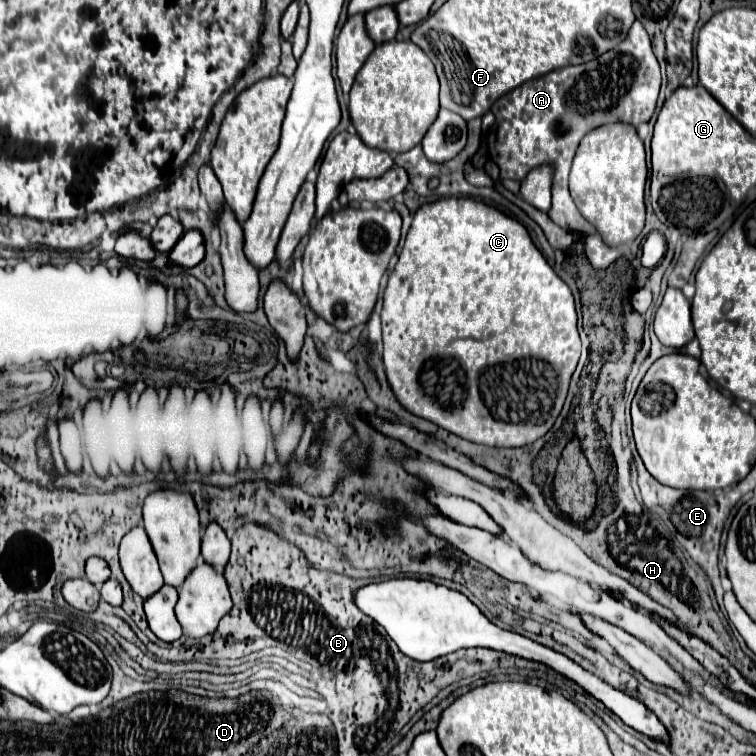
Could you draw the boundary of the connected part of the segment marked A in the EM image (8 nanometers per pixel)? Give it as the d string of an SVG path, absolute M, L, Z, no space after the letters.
M636 20L628 32L628 36L612 50L602 54L600 58L578 64L578 66L564 66L558 70L552 70L536 80L524 82L516 90L504 94L494 106L492 114L496 116L496 122L488 130L488 152L490 158L500 168L500 179L523 180L534 168L540 168L544 164L552 166L552 210L550 220L556 222L560 228L570 232L582 232L582 234L594 234L596 228L584 220L584 216L578 212L570 192L568 192L568 172L574 158L574 152L578 148L578 142L594 128L610 122L626 122L632 126L638 126L640 122L648 122L654 114L656 100L660 92L660 66L652 52L650 38L644 30L644 26Z

